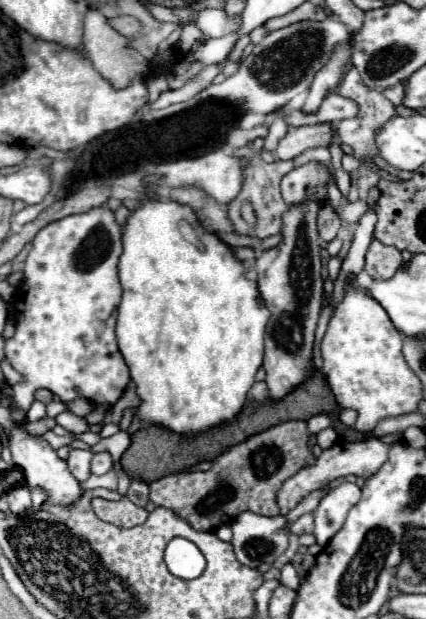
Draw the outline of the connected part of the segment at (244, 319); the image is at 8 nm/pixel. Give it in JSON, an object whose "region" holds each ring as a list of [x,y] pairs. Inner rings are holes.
{"region":[[[153,197],[145,199],[137,211],[131,213],[127,219],[127,225],[123,229],[123,255],[119,261],[119,279],[123,285],[123,299],[119,305],[119,315],[117,315],[117,343],[119,351],[129,367],[131,381],[135,383],[135,393],[141,399],[141,403],[135,407],[135,419],[141,421],[143,425],[157,425],[165,427],[173,433],[181,435],[199,435],[203,431],[209,431],[217,425],[235,421],[235,417],[241,413],[247,401],[247,393],[251,385],[255,383],[255,373],[263,363],[263,337],[265,337],[265,325],[269,321],[269,311],[259,299],[257,283],[247,281],[243,275],[243,265],[233,257],[233,251],[229,245],[219,241],[213,233],[203,231],[201,221],[197,219],[195,211],[187,205],[179,205],[175,201],[157,201]]]}

